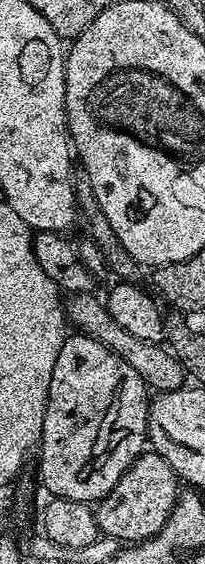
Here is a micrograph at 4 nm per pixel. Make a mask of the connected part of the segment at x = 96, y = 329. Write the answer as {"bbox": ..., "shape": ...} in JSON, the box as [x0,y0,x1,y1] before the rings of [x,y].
{"bbox":[65,291,185,393],"shape":[[[91,291],[74,294],[65,305],[66,320],[70,324],[72,321],[78,332],[84,333],[89,339],[97,339],[97,343],[101,343],[101,347],[109,347],[109,351],[113,351],[113,355],[125,359],[125,363],[129,363],[129,367],[133,367],[133,371],[137,371],[137,375],[141,375],[148,390],[167,393],[170,389],[184,388],[185,370],[179,364],[179,360],[173,356],[170,348],[154,341],[136,339],[134,335],[129,335],[129,331],[124,331],[113,320],[113,315],[109,315],[106,304],[100,298],[98,301],[94,295],[95,293]]]}

